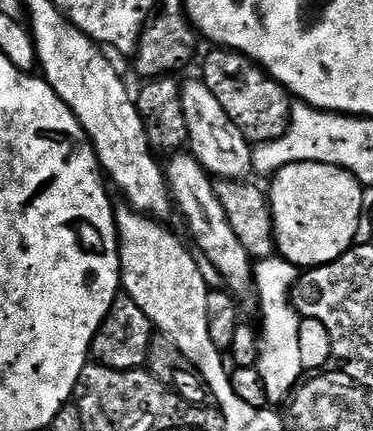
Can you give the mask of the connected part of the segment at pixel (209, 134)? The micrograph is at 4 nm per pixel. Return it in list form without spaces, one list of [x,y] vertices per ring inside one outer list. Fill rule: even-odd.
[[[203,79],[184,80],[182,92],[182,106],[186,110],[186,126],[188,127],[188,148],[191,155],[203,168],[208,171],[209,176],[221,180],[244,180],[253,175],[252,150],[253,145],[248,143],[247,138],[230,122],[230,114],[222,110],[218,98],[206,86]]]

